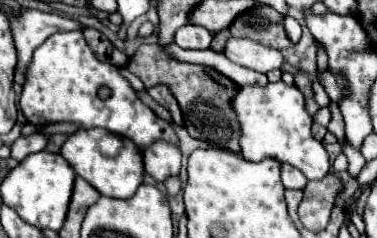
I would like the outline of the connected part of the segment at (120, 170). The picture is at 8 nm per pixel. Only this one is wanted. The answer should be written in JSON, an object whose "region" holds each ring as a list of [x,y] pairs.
{"region":[[[80,129],[68,137],[62,147],[62,157],[74,167],[74,171],[86,179],[94,189],[106,197],[128,199],[144,181],[142,153],[128,137],[114,135],[106,129]]]}

